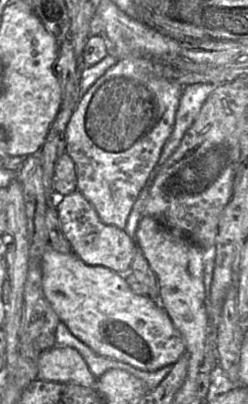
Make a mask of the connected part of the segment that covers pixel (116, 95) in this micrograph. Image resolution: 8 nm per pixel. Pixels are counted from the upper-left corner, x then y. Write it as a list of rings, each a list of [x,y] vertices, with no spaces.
[[[128,57],[128,58],[124,58],[124,59],[120,59],[116,62],[116,64],[114,64],[111,68],[109,68],[88,90],[86,93],[84,93],[76,107],[74,108],[71,116],[70,116],[70,119],[69,119],[69,122],[67,124],[67,127],[66,127],[66,146],[65,146],[65,152],[66,154],[68,154],[74,164],[75,164],[75,168],[76,168],[76,177],[77,177],[77,190],[92,204],[92,206],[94,207],[97,215],[99,216],[100,220],[107,224],[107,225],[112,225],[112,226],[115,226],[117,228],[120,228],[122,230],[124,230],[125,226],[126,226],[126,222],[127,222],[127,219],[128,219],[128,216],[132,210],[132,207],[135,203],[135,201],[137,200],[137,197],[139,196],[140,192],[142,191],[144,185],[146,184],[148,178],[149,178],[149,175],[150,173],[152,172],[152,170],[154,169],[154,167],[156,166],[157,164],[157,161],[158,161],[158,158],[162,152],[162,148],[164,146],[164,144],[166,143],[167,139],[169,138],[171,132],[172,132],[172,129],[173,129],[173,124],[174,124],[174,120],[175,120],[175,115],[176,115],[176,111],[177,111],[177,108],[178,108],[178,105],[179,105],[179,102],[180,102],[180,99],[181,99],[181,94],[182,94],[182,86],[179,85],[178,83],[174,82],[174,81],[171,81],[171,80],[168,80],[166,78],[163,78],[161,76],[159,76],[156,71],[155,71],[155,64],[156,63],[164,63],[164,62],[156,62],[156,61],[153,61],[151,59],[149,59],[148,57]]]

